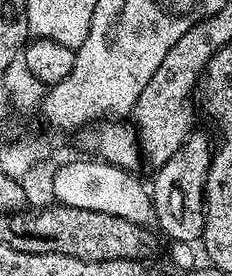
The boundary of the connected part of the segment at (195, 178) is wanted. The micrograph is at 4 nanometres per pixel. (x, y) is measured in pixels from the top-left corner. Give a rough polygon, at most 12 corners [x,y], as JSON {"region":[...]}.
{"region":[[193,130],[155,170],[158,227],[190,245],[203,236],[213,140]]}

